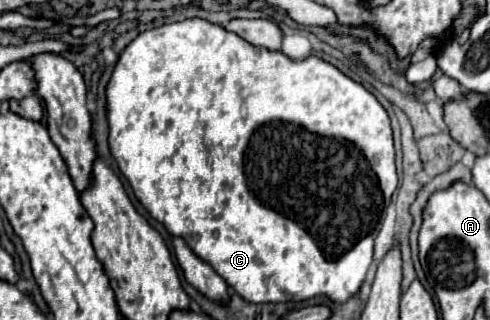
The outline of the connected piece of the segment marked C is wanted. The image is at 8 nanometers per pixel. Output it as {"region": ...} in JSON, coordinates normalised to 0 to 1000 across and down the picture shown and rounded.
{"region":[[[382,56],[369,69],[333,75],[288,100],[263,131],[227,225],[218,281],[218,381],[222,381],[222,469],[247,544],[267,575],[280,625],[296,656],[329,694],[349,738],[365,738],[398,800],[431,825],[443,856],[496,938],[516,950],[622,944],[643,925],[667,925],[676,944],[704,950],[741,894],[749,844],[761,819],[761,756],[778,719],[786,650],[810,588],[806,463],[798,381],[769,306],[733,256],[692,225],[684,206],[631,175],[622,188],[594,188],[578,163],[549,163],[512,144],[480,100],[410,56]]]}

